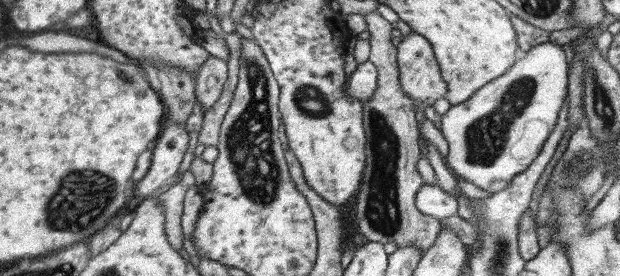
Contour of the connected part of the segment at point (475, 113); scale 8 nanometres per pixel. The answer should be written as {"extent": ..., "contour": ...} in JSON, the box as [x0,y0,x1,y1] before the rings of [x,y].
{"extent":[440,42,568,196],"contour":[[[544,42],[520,54],[503,75],[489,81],[467,101],[451,106],[441,116],[440,127],[449,145],[450,152],[445,159],[447,167],[458,178],[473,183],[491,196],[505,190],[516,175],[523,173],[536,160],[553,133],[568,95],[568,70],[568,59],[561,44]]]}

